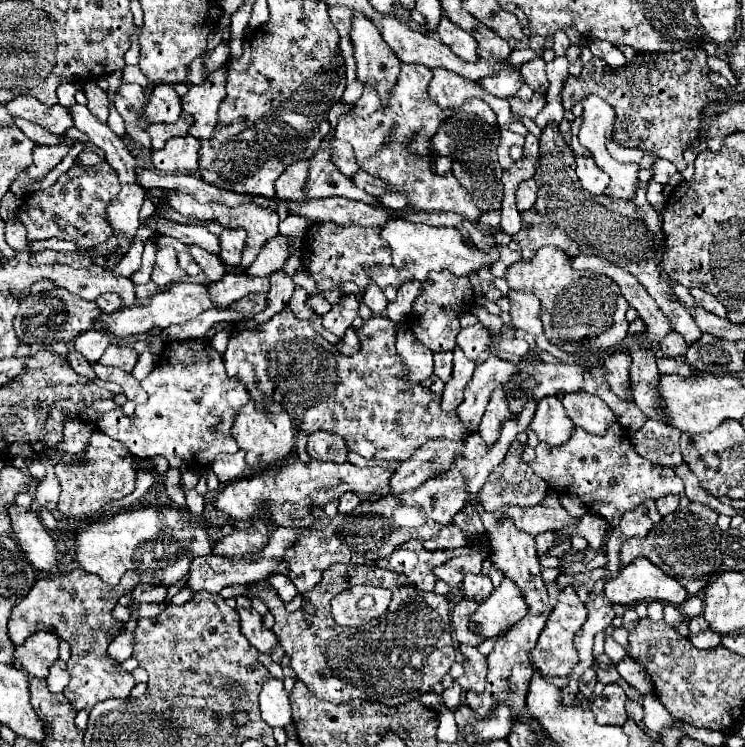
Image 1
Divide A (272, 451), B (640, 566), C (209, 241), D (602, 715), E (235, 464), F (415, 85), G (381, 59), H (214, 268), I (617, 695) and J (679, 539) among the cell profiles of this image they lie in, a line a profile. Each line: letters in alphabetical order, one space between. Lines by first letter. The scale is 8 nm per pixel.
A
B
C
D I
E
F
G
H
J

